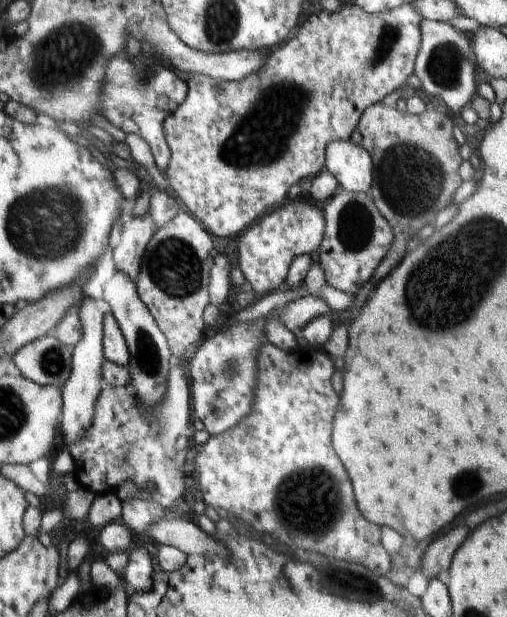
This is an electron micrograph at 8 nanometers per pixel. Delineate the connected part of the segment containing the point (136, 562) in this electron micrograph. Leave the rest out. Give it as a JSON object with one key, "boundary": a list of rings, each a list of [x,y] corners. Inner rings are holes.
{"boundary":[[[139,547],[129,552],[128,566],[124,570],[122,583],[132,586],[135,592],[146,592],[152,586],[152,559],[146,548]]]}

